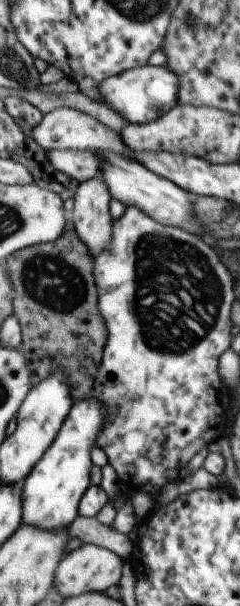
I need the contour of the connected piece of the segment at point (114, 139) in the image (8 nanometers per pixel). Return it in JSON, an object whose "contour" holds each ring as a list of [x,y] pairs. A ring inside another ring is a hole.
{"contour":[[[60,107],[43,115],[41,122],[31,130],[30,137],[46,151],[49,150],[81,150],[93,152],[105,152],[111,150],[115,154],[121,154],[129,160],[135,161],[131,149],[122,141],[120,133],[97,121],[90,115],[71,109]]]}

